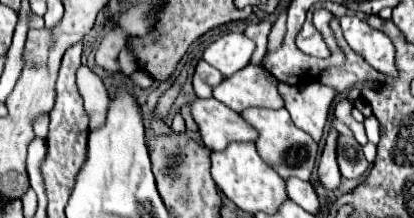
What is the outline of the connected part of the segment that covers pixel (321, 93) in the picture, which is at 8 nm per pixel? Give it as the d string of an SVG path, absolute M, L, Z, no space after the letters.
M317 81L307 85L303 91L279 83L279 91L285 99L285 109L291 113L293 123L305 133L309 133L315 141L319 141L327 123L329 105L337 95L335 89Z

